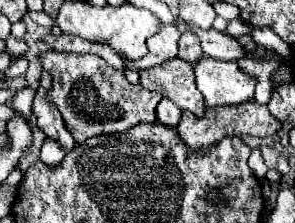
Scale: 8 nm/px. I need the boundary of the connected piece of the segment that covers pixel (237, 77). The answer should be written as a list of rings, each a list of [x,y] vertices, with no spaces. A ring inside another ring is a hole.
[[[203,57],[195,65],[197,87],[207,107],[239,105],[253,99],[255,79],[245,75],[237,63]]]

